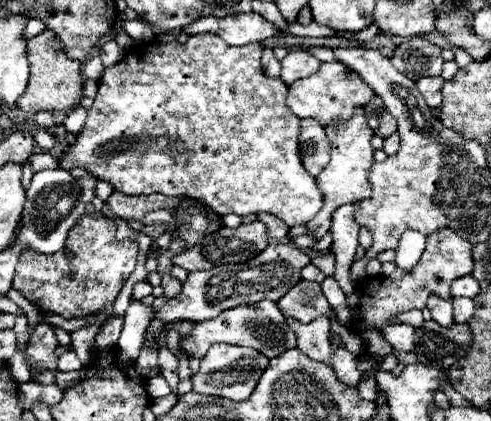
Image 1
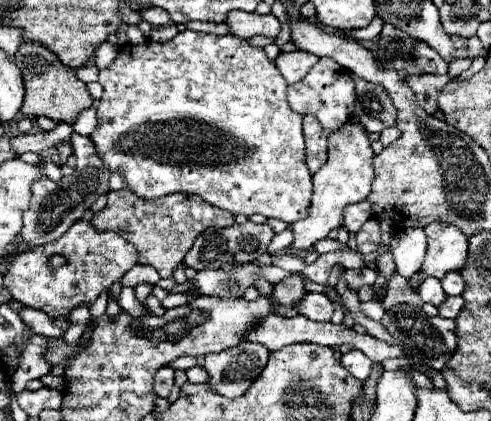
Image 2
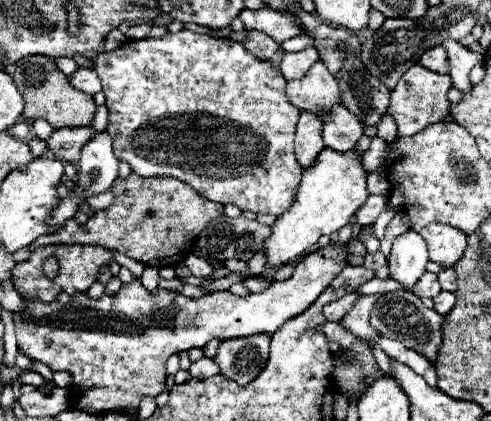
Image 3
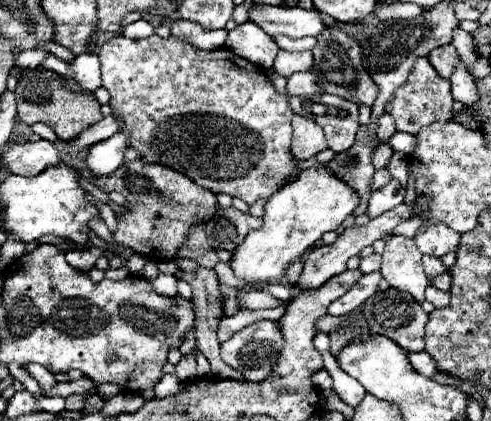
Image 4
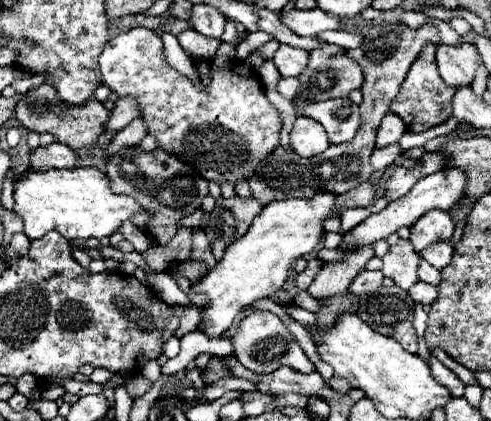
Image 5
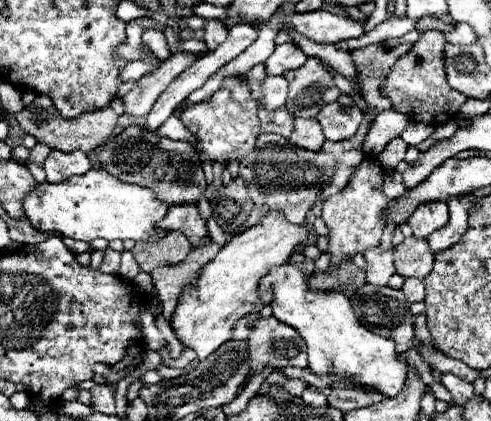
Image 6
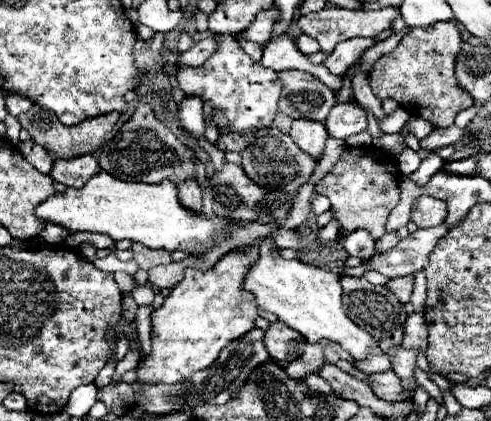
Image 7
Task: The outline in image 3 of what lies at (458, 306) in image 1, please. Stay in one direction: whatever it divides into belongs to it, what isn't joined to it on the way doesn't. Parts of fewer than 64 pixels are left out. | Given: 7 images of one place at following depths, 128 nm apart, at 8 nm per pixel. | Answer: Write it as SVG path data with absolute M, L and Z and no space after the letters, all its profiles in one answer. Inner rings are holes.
M440 292L440 294L434 296L432 300L434 300L434 310L436 310L438 314L442 314L442 316L444 316L448 310L452 310L452 306L454 306L454 302L456 302L456 298L454 298L452 292Z

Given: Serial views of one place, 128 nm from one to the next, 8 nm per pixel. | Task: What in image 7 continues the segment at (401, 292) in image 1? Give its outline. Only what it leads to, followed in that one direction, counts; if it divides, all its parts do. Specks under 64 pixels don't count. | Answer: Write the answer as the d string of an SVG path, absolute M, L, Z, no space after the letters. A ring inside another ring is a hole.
M420 196L412 206L412 220L418 228L432 228L446 220L448 206L444 200L432 198L432 196Z

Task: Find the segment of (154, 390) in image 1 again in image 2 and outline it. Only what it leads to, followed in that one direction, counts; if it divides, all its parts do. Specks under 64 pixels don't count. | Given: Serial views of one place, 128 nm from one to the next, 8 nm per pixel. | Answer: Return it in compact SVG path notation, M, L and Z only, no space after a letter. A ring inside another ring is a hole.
M164 366L164 368L160 368L158 372L156 372L156 392L162 396L162 398L166 398L168 394L170 394L170 390L172 390L172 386L174 386L174 368L170 368L170 366Z

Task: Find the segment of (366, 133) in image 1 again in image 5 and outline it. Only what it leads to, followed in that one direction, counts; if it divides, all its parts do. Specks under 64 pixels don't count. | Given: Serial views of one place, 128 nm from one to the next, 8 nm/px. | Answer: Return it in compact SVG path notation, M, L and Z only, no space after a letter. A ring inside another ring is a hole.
M324 192L316 194L310 200L288 198L264 206L248 232L234 244L230 244L222 260L218 260L208 276L204 276L204 280L200 280L196 288L192 288L196 294L208 296L208 304L202 308L204 318L198 324L198 332L206 334L208 338L218 338L232 326L236 314L242 308L256 300L274 296L288 278L290 264L296 258L316 250L320 236L324 234L322 220L330 216L334 198L334 194Z

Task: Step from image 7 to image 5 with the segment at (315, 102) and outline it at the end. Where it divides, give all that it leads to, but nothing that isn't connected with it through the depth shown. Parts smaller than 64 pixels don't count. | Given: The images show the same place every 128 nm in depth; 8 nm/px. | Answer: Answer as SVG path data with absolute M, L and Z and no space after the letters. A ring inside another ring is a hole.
M328 44L322 48L316 48L310 52L310 64L308 68L298 76L300 80L300 90L296 94L296 100L300 100L300 106L306 106L310 102L324 102L330 98L344 98L348 96L350 90L360 88L364 78L362 78L362 70L356 66L356 62L348 60L346 52L340 46Z

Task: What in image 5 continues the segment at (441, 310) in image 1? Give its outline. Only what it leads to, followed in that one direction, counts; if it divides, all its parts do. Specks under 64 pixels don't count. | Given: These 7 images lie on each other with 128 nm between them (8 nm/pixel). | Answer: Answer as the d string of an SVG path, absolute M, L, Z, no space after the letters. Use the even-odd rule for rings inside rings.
M440 240L424 250L424 260L428 260L434 268L442 270L444 266L450 264L452 254L454 254L454 244L450 240Z

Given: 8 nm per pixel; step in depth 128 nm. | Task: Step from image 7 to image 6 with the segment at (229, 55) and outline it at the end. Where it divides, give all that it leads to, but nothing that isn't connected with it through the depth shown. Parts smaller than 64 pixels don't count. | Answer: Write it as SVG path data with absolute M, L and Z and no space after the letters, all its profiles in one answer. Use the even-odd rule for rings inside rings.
M206 20L204 26L204 42L208 46L208 52L214 52L228 36L228 30L222 24L216 24L216 20ZM246 74L226 76L222 80L222 88L226 88L230 92L234 102L248 102L248 100L252 100L252 88L250 88L250 82L248 82ZM266 76L260 82L260 88L262 88L262 98L256 100L260 108L276 110L284 106L288 94L288 82L284 80L284 76Z

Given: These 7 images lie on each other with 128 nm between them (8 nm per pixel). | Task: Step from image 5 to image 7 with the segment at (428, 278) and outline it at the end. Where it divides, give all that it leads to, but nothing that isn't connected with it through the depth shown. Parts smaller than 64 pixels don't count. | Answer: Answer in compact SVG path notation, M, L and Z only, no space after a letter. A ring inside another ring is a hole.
M446 224L416 230L396 248L370 258L366 266L384 276L410 276L428 264L428 254L446 232Z

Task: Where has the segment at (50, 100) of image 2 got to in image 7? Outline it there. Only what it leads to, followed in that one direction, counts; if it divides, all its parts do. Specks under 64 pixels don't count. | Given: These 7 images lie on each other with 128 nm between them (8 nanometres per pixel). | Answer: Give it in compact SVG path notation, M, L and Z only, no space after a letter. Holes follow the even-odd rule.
M32 106L28 112L20 114L18 120L22 124L22 128L26 128L32 136L32 140L36 140L38 144L42 144L48 152L48 156L52 160L68 160L72 156L82 156L82 154L88 154L88 152L94 152L100 148L100 144L104 142L104 136L112 130L112 126L116 124L118 120L118 112L112 112L112 114L102 114L102 116L96 116L96 118L88 118L76 126L64 126L60 124L60 120L56 120L56 114L54 112L48 112L40 106Z

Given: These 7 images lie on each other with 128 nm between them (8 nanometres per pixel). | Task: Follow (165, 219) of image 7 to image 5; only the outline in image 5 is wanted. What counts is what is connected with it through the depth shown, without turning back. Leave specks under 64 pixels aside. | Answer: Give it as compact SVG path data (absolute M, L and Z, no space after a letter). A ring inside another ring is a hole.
M96 168L24 172L16 182L14 200L14 212L24 218L24 232L30 240L42 238L50 230L58 230L66 240L102 240L120 232L122 222L144 212L132 196L114 194L110 178Z

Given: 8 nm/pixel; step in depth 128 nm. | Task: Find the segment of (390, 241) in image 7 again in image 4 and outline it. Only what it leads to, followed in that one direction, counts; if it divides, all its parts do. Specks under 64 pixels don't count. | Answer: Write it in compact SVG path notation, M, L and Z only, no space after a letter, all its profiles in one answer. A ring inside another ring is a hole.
M379 271L362 274L360 280L344 296L340 296L338 300L334 300L328 306L328 314L332 314L332 316L350 314L352 310L356 310L366 298L370 298L378 290L378 282L381 280L382 275Z

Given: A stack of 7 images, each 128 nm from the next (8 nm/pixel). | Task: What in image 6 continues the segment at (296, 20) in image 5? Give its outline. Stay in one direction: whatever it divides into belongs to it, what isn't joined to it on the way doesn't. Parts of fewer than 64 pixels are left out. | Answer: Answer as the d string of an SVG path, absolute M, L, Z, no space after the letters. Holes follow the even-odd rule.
M316 10L316 12L292 16L294 30L318 44L336 44L340 40L358 38L358 36L366 34L364 24L366 24L366 20L338 16L328 10Z

